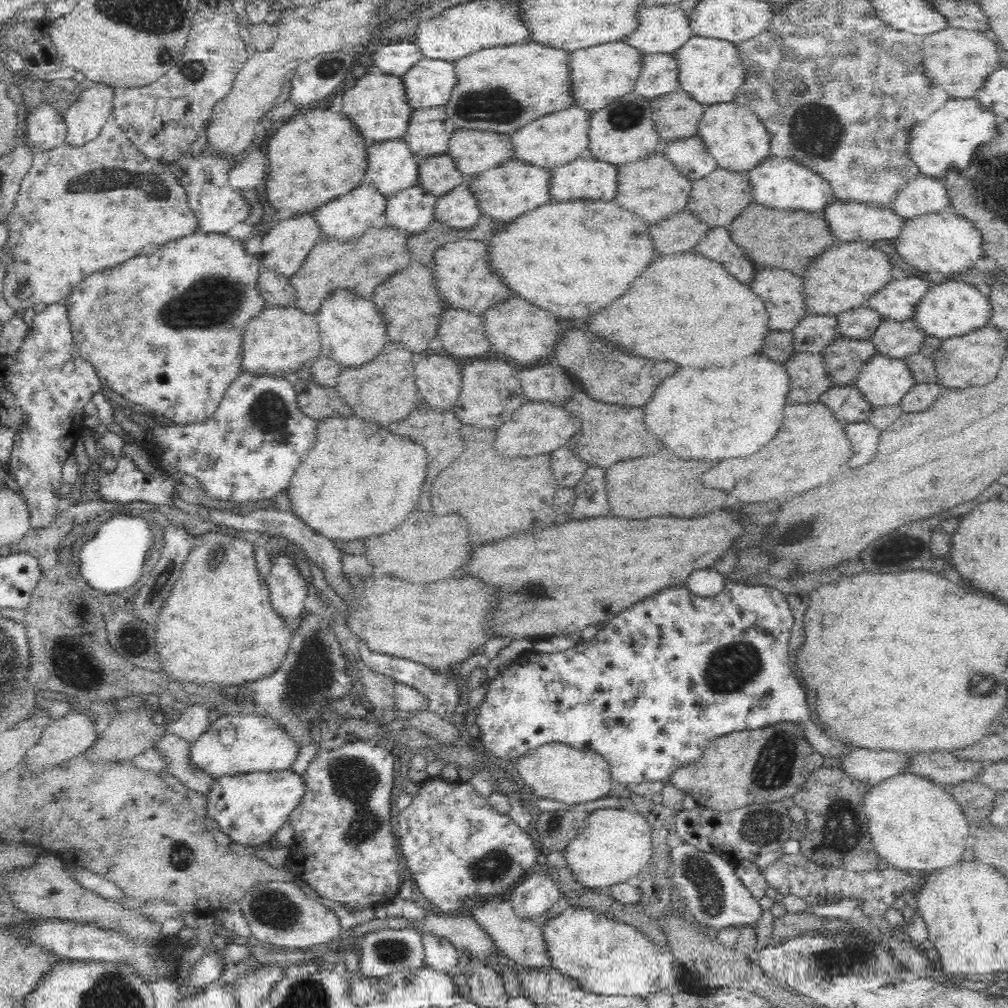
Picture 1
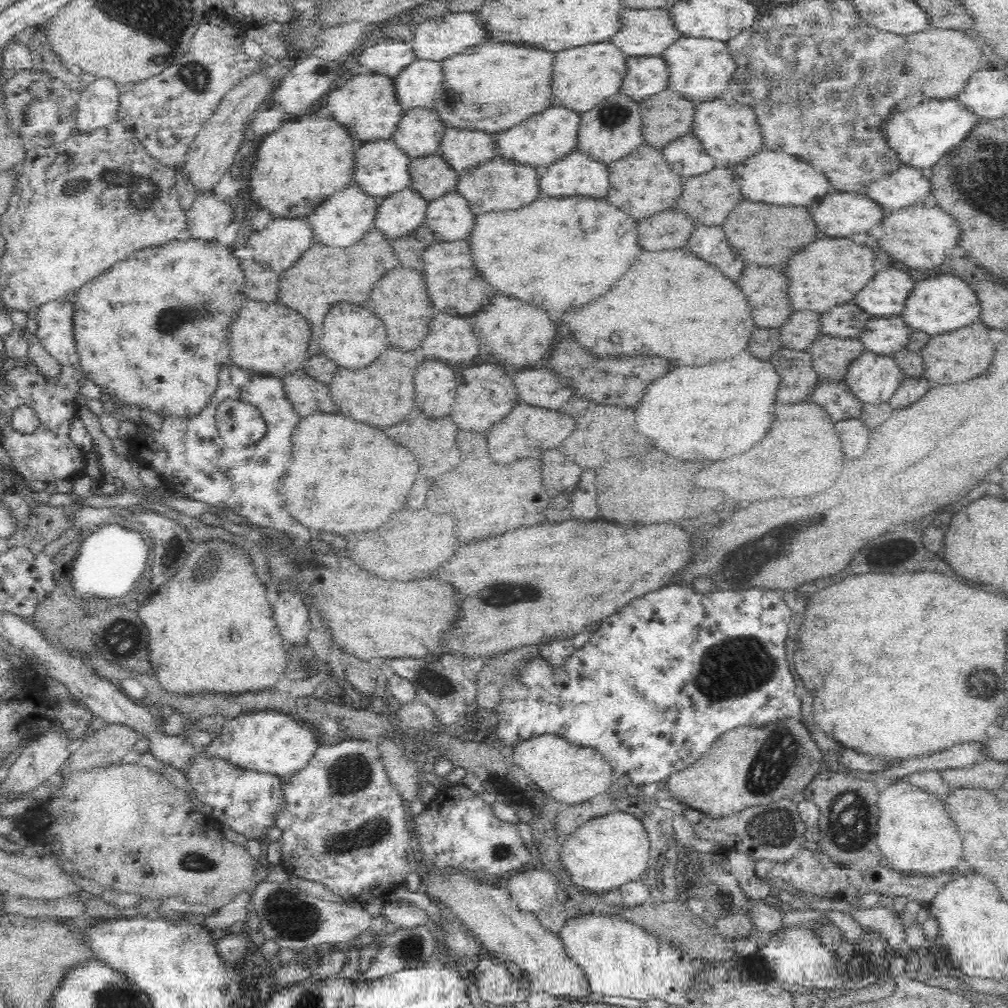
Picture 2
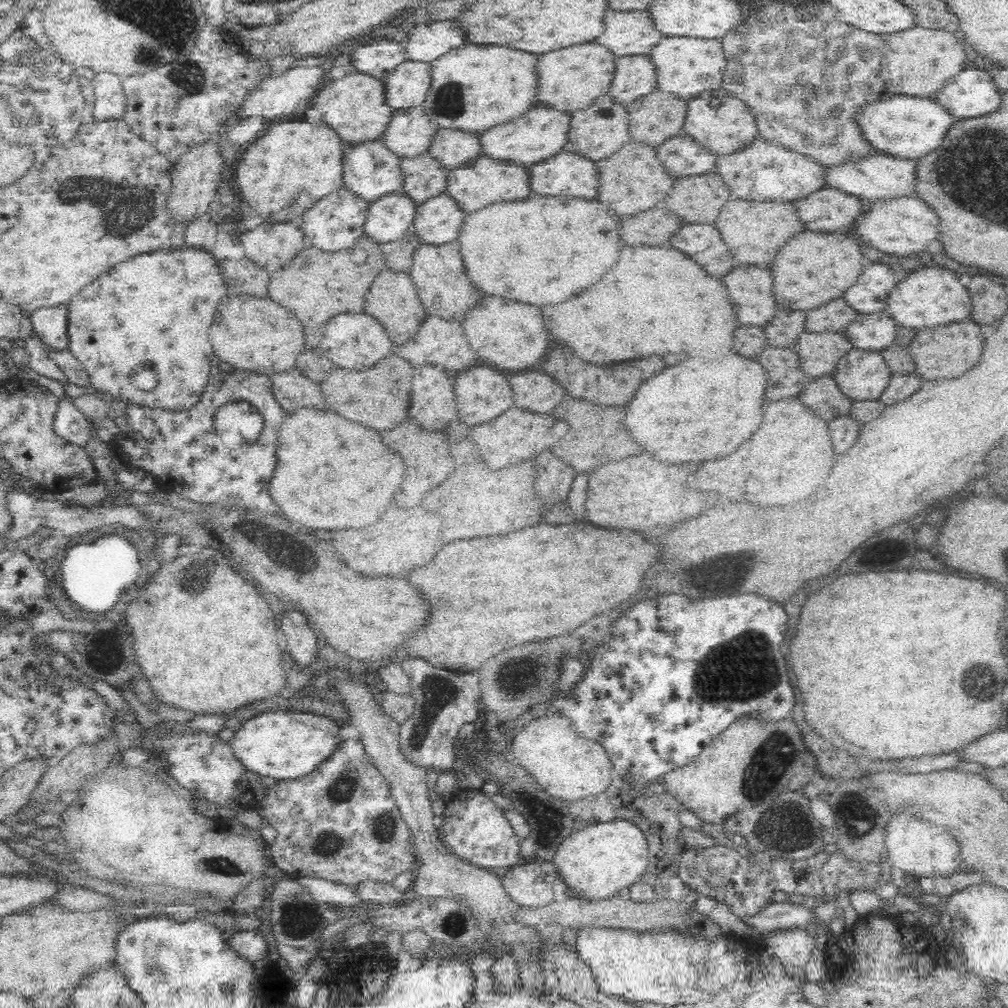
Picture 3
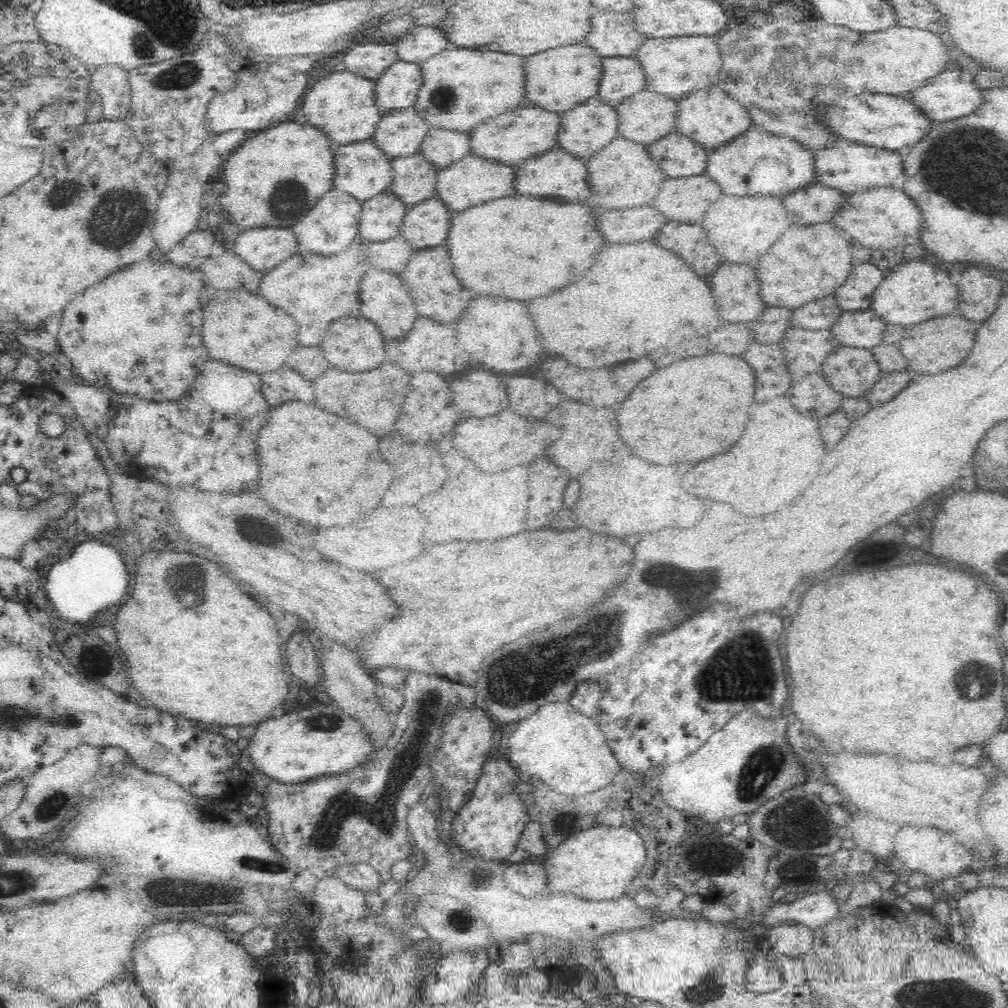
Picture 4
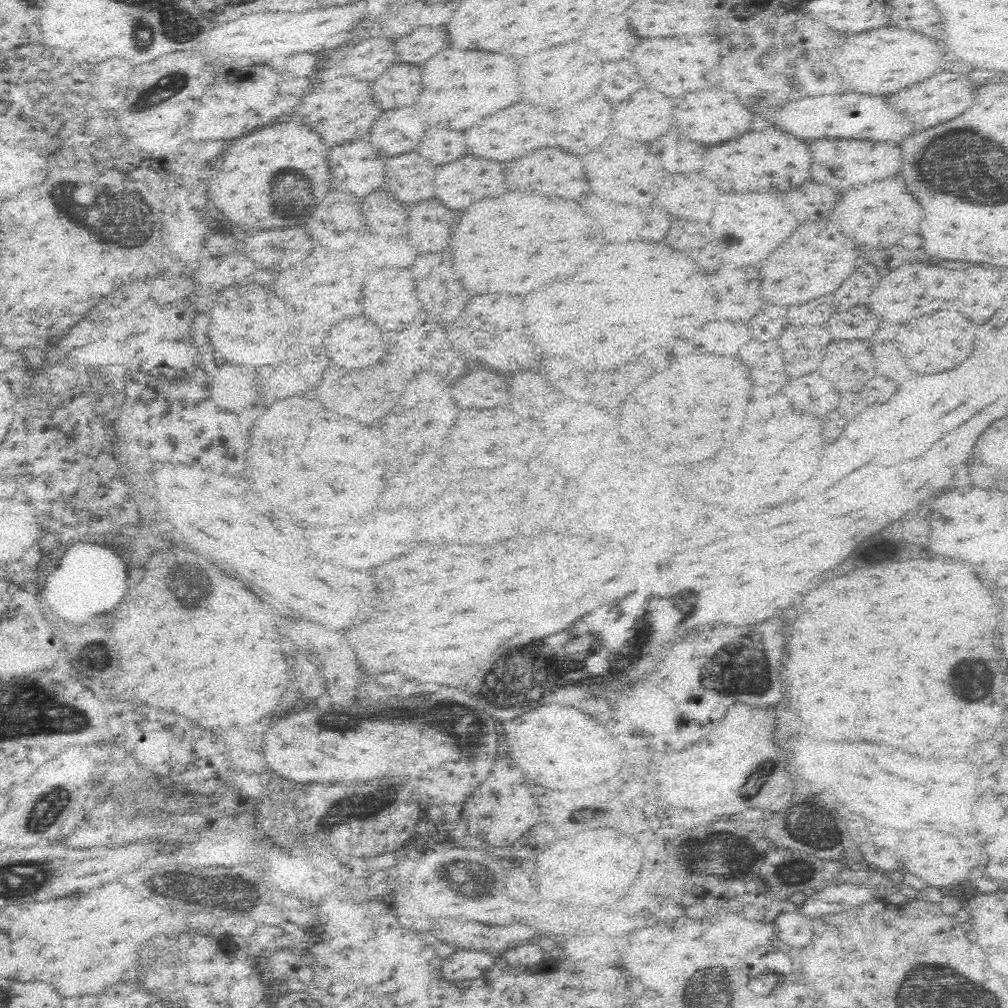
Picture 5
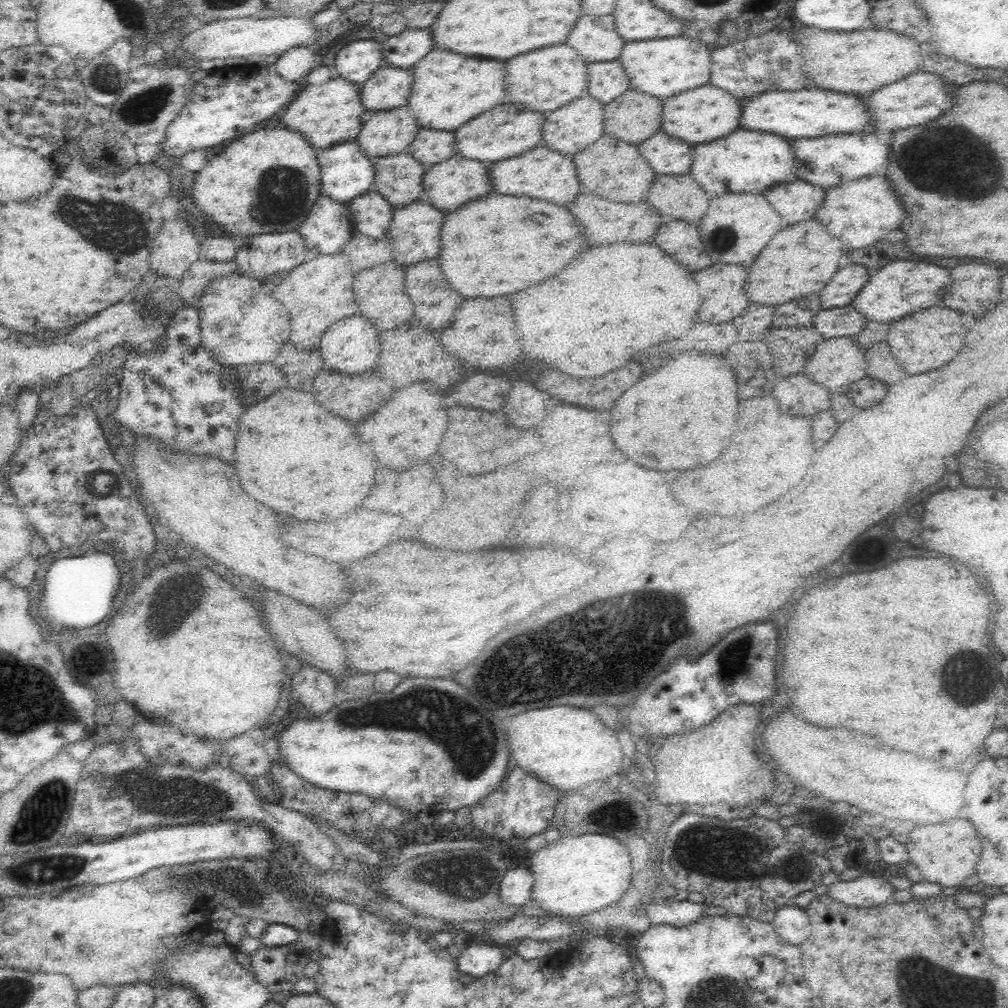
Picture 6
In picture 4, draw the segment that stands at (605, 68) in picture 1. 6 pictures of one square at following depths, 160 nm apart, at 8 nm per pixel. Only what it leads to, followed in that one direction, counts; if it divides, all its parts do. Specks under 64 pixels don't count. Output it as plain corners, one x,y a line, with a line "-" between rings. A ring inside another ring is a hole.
570,44
564,48
552,48
524,60
524,98
526,104
538,106
542,110
566,112
582,104
582,100
588,100
590,96
597,94
601,76
600,58
588,46

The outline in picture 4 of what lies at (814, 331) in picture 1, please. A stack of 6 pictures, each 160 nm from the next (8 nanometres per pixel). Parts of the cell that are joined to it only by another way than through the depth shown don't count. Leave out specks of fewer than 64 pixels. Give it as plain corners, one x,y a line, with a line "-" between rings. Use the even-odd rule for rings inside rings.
768,306
768,308
764,308
762,316
758,320
754,320
752,328
750,328
752,338
756,342
764,342
764,344
781,340
784,330
788,328
788,316
790,316
790,310
786,310
786,308
776,308
776,306

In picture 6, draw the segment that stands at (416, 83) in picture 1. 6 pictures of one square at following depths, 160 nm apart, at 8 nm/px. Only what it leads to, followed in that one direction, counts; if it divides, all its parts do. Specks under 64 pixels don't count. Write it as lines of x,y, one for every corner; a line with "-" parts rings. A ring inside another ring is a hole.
380,67
360,86
361,103
370,113
407,106
413,87
412,68

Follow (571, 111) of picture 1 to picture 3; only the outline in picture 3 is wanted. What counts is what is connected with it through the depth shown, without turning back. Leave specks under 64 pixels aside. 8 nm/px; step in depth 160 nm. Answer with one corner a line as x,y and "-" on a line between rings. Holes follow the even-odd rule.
550,108
528,110
516,120
484,130
480,134
482,154
494,160
501,162
504,160
508,164
518,164
518,166
532,166
536,162
541,163
542,160
558,154
564,148
566,136
568,136
568,122
570,122
570,116
558,110
550,110

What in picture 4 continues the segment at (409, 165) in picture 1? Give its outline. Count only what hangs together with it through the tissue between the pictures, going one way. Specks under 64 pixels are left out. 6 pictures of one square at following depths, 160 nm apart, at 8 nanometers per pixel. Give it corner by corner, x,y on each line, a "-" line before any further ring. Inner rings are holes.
372,138
340,146
334,152
334,190
348,193
361,203
388,190
391,183
391,164
388,160
390,158
374,146

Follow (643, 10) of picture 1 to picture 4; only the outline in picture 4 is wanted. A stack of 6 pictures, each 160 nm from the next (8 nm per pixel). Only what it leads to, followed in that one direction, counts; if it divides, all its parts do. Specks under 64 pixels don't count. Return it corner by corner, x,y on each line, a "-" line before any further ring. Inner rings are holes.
598,12
590,16
590,34
586,36
586,44
594,48
598,56
632,57
638,46
644,44
644,36
634,30
634,22
628,12

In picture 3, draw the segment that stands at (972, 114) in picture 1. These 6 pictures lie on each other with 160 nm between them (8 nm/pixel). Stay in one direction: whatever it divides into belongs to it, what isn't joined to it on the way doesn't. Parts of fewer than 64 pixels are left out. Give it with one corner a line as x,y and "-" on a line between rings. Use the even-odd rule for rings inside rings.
894,96
890,100
874,100
860,106
854,116
854,122
863,139
876,151
918,160
941,143
954,118
950,118
950,114
930,98

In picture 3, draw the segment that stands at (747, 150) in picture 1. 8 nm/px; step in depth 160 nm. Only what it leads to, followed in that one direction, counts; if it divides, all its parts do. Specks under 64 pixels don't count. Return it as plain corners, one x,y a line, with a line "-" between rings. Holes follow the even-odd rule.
724,88
702,92
698,98
688,102
684,130
698,144
708,148
710,154
730,154
730,152
736,152
756,137
756,124
754,124
754,116
752,116
750,108
742,100
728,96
724,92

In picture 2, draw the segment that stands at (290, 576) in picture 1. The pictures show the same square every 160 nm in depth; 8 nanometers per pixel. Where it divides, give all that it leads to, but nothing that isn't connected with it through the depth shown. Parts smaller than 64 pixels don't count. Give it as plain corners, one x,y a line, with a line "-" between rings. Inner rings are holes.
278,588
284,596
280,596
274,606
274,618
278,622
278,630
290,644
306,644
312,627
308,621
308,606
301,592
289,592

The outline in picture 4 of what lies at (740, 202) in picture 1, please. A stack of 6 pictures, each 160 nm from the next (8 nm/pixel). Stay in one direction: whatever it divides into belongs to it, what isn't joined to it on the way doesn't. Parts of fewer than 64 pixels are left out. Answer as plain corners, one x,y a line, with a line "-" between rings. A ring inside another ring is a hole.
704,174
686,178
668,178
654,200
658,200
658,210
668,220
678,222
698,222
706,214
708,206
718,200
720,188

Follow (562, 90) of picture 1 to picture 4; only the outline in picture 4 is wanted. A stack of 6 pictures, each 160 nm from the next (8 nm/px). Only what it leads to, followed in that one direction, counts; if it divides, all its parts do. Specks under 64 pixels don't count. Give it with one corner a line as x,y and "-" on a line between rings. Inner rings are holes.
441,50
422,61
424,82
418,90
416,108
432,128
448,128
458,132
472,130
478,122
516,108
524,96
522,92
522,58
502,52
480,50

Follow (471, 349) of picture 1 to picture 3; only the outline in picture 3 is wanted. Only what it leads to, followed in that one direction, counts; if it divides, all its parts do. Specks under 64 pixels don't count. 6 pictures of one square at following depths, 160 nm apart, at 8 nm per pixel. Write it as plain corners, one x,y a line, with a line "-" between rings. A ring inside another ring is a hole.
428,316
422,322
418,334
412,340
408,340
408,344
396,346
394,354
406,358
414,368
434,364
434,366
446,368
446,370
460,370
460,368
472,364
472,360
474,360
474,354
472,354
470,346
466,344
466,338
462,334
462,326
458,322
448,322
448,320
442,320
438,316

